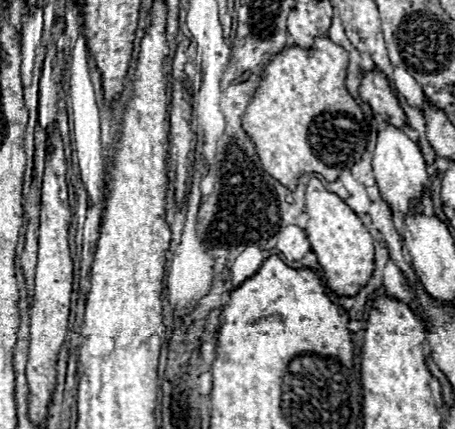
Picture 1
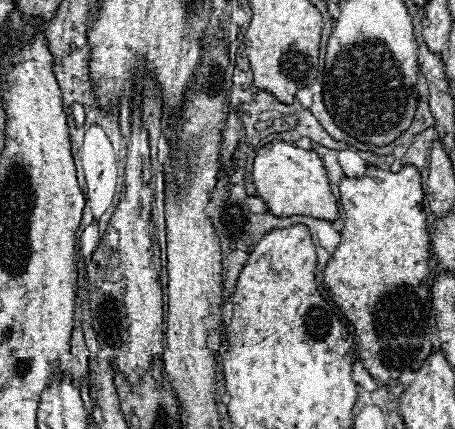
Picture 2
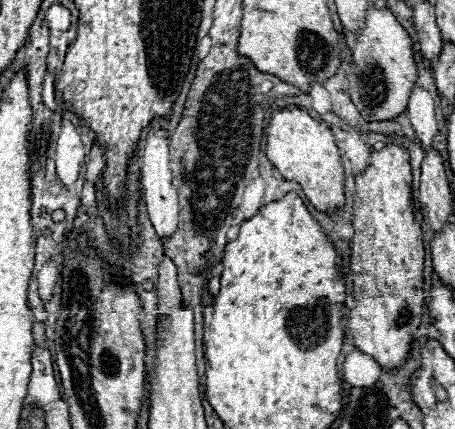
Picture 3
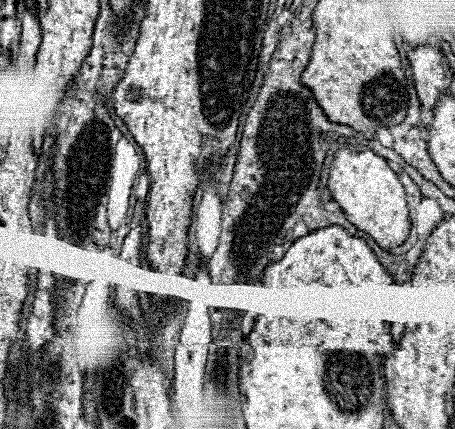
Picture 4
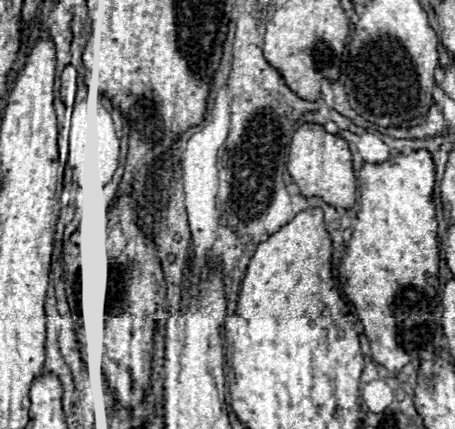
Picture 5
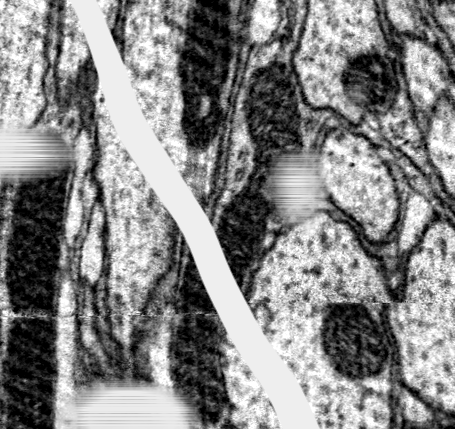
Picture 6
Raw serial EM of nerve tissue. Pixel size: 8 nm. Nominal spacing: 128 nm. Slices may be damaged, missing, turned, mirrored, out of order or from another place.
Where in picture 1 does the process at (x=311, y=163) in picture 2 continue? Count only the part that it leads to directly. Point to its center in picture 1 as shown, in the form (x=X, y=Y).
(x=343, y=245)

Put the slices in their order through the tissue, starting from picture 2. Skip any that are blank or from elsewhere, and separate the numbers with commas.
2, 5, 3, 4, 6, 1

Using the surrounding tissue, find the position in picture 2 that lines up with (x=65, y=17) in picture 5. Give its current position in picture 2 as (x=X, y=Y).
(x=60, y=55)

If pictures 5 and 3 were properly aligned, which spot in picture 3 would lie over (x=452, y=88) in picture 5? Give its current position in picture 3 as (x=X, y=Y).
(x=422, y=69)

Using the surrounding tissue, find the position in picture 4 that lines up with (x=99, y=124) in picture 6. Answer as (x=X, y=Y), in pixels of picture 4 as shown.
(x=140, y=125)

